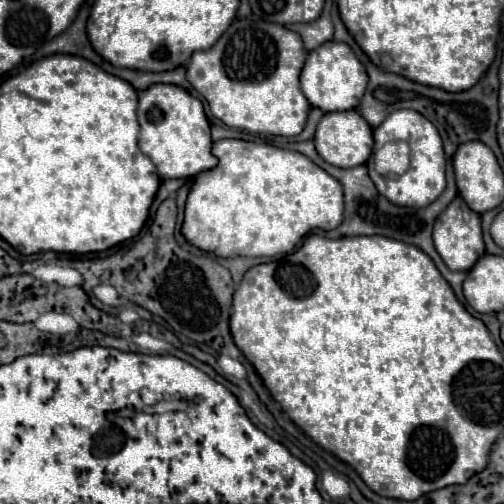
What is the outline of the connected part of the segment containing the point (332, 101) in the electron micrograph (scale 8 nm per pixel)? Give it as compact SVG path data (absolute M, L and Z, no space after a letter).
M339 41L323 43L323 47L311 51L301 71L301 91L313 107L319 107L325 113L355 109L367 89L367 81L369 77L365 65L355 57L353 49L347 43Z

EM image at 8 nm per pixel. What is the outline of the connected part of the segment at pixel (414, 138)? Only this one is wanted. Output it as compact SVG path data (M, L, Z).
M399 109L393 111L375 131L375 147L383 147L389 141L407 141L411 147L411 165L403 175L379 175L373 169L373 163L367 163L369 167L369 175L375 183L375 187L379 187L379 193L387 199L391 199L391 203L399 203L403 207L427 207L431 205L445 189L447 179L445 179L445 153L443 153L443 143L439 137L439 131L435 129L435 125L425 119L421 113L411 111L411 109Z

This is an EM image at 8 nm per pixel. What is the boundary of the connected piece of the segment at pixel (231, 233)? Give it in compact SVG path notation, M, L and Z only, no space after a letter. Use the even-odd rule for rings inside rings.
M221 139L213 143L219 165L195 177L185 205L185 239L217 257L273 257L291 253L313 229L331 231L343 221L343 187L297 151L267 143Z

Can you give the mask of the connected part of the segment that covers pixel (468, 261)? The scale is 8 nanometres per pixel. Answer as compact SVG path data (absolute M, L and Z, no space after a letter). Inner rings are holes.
M455 197L455 201L451 201L451 205L435 221L433 241L435 241L437 253L443 257L445 265L451 271L469 271L477 263L477 259L485 253L479 213L471 211L461 197Z

